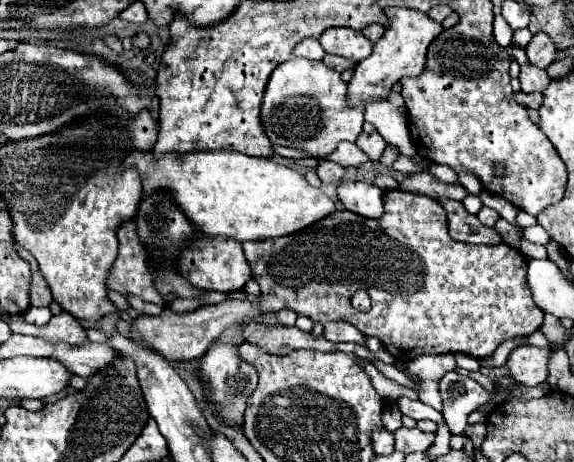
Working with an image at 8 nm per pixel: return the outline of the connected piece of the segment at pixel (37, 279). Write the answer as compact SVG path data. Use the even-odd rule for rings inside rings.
M35 273L31 279L31 305L35 307L49 307L53 301L53 295L41 277L41 273Z

